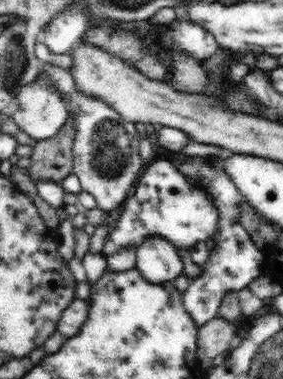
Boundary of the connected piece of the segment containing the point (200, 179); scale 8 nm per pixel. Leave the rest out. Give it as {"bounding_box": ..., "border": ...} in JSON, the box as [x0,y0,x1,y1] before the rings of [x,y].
{"bounding_box":[172,158,266,328],"border":[[[189,158],[185,164],[179,164],[172,160],[172,165],[193,184],[195,188],[201,188],[214,201],[218,210],[217,238],[213,240],[211,258],[203,265],[203,276],[195,278],[191,284],[182,292],[182,301],[185,310],[196,323],[197,328],[203,326],[207,321],[214,319],[219,314],[219,306],[226,292],[239,291],[255,278],[265,274],[266,258],[264,252],[257,250],[249,234],[239,224],[239,204],[245,202],[245,197],[237,190],[236,183],[225,174],[223,170],[211,168],[207,162],[213,158]]]}

